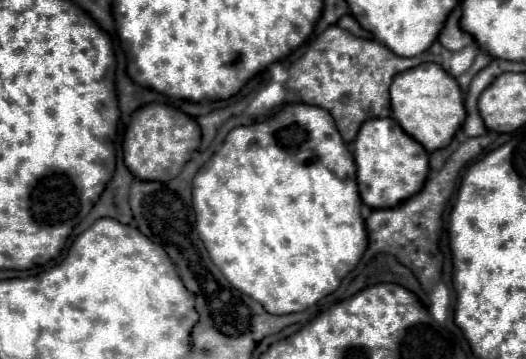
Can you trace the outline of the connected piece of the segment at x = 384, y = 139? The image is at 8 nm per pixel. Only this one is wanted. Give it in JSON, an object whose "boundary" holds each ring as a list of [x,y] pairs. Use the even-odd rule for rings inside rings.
{"boundary":[[[371,118],[369,122],[363,122],[353,142],[353,156],[357,164],[359,194],[361,194],[363,204],[367,204],[369,208],[393,208],[399,202],[419,194],[425,184],[427,170],[429,170],[429,152],[417,140],[409,138],[393,118]]]}

